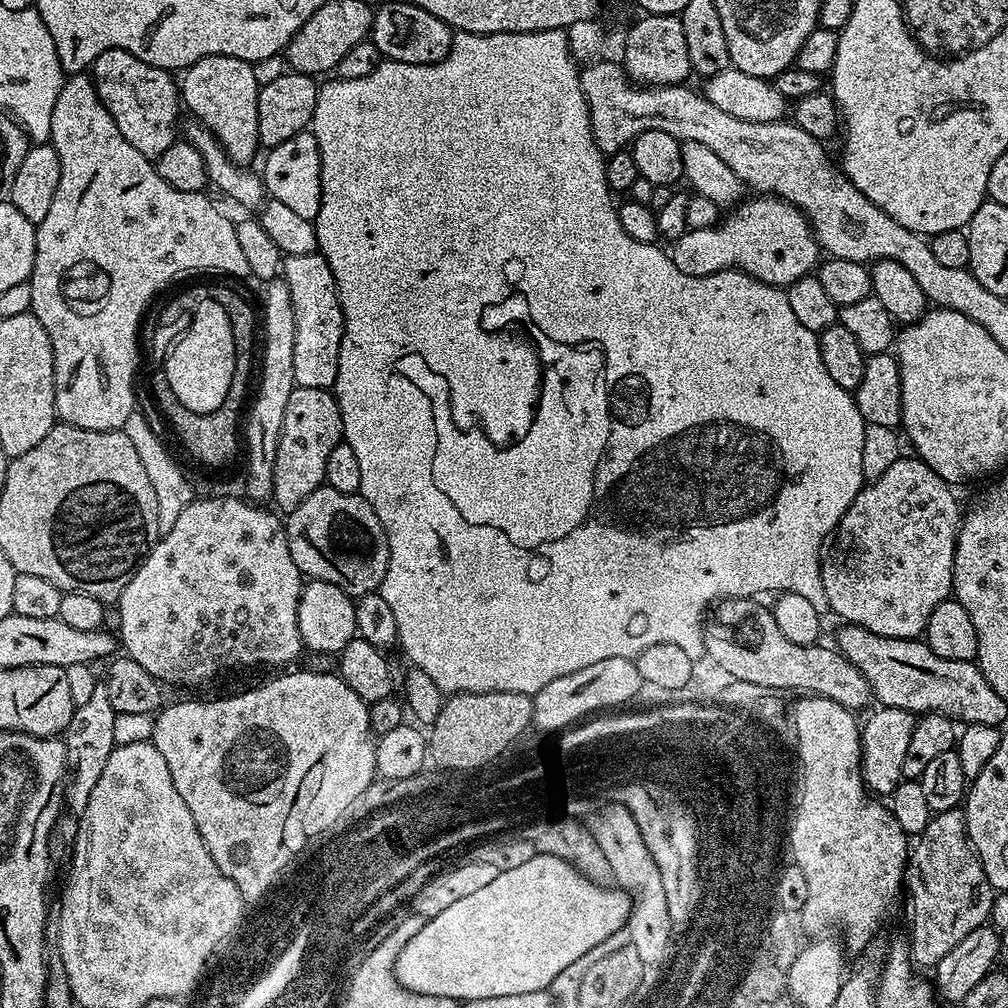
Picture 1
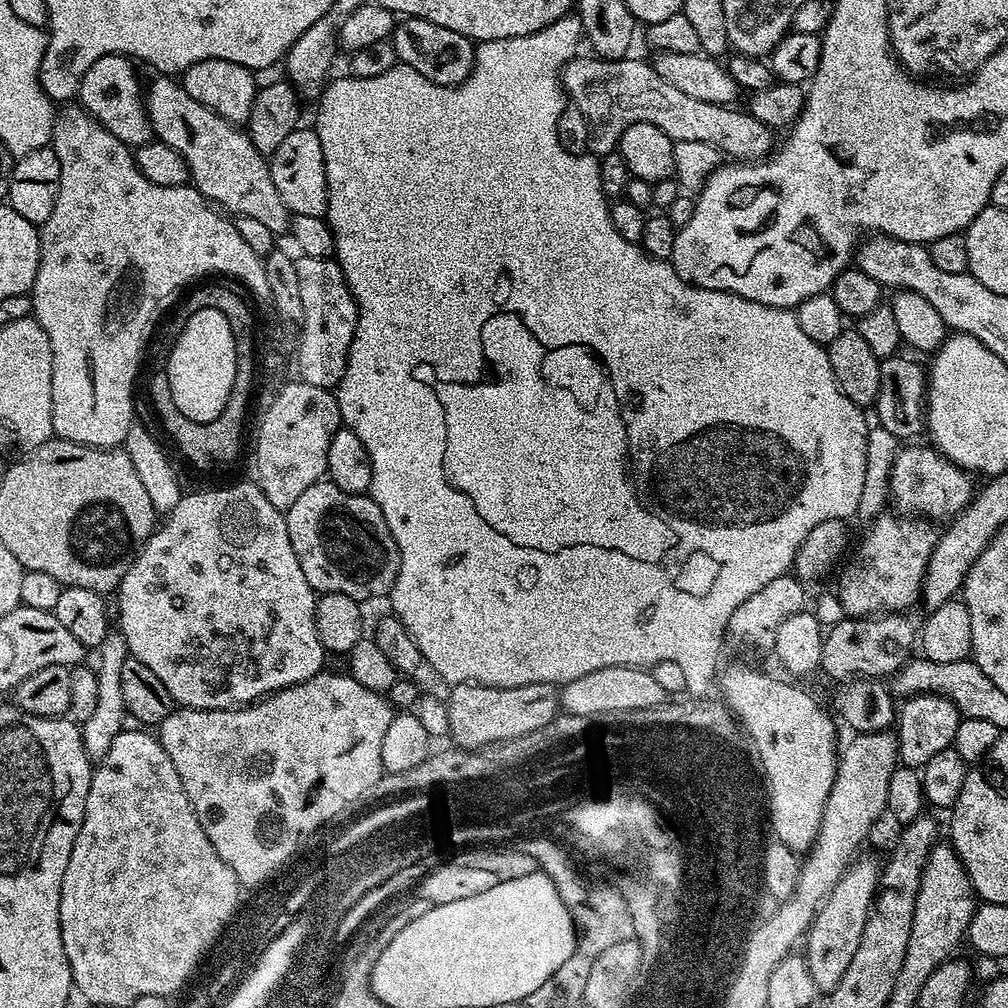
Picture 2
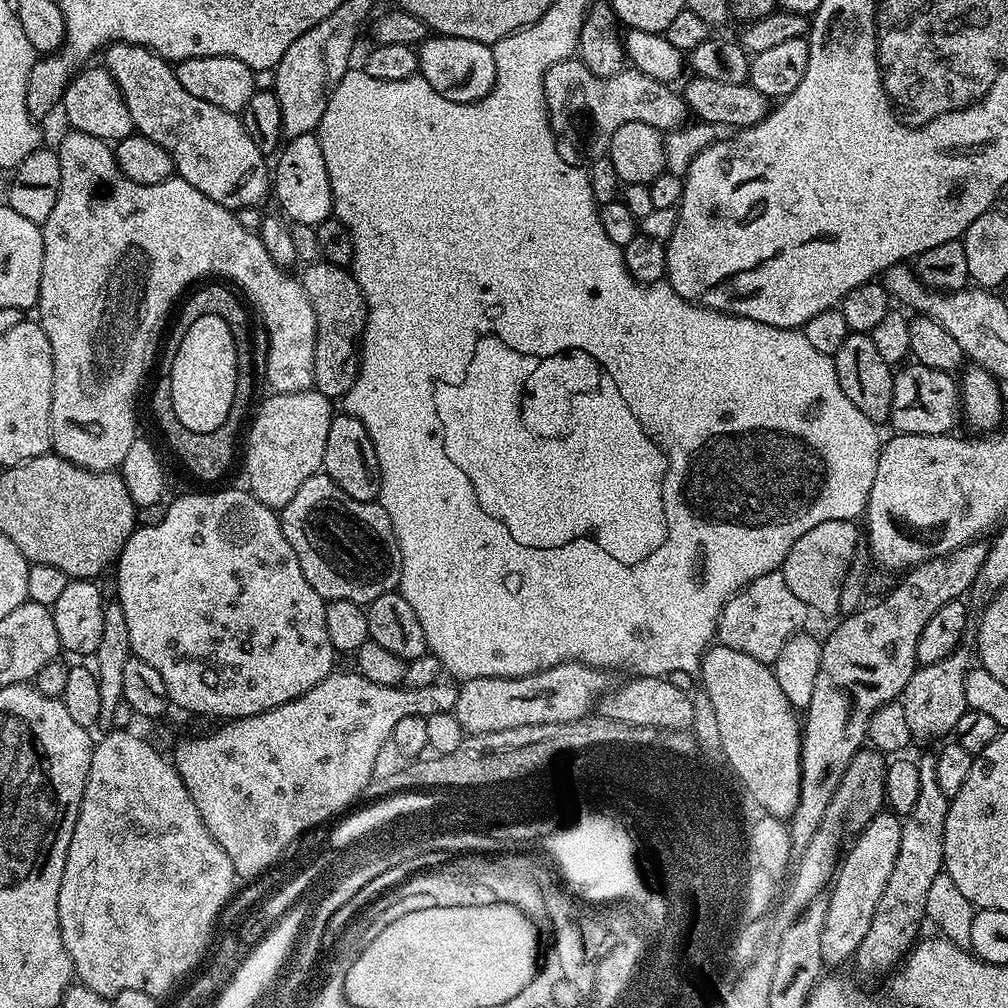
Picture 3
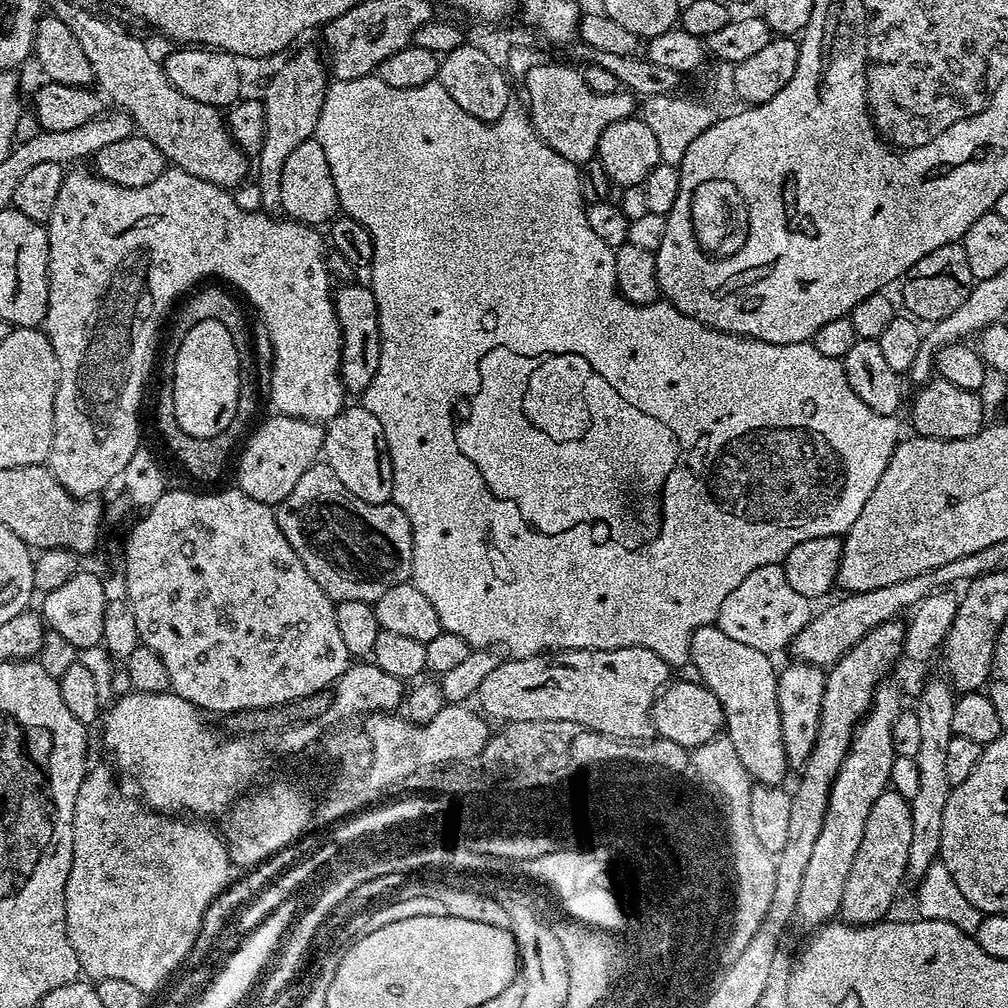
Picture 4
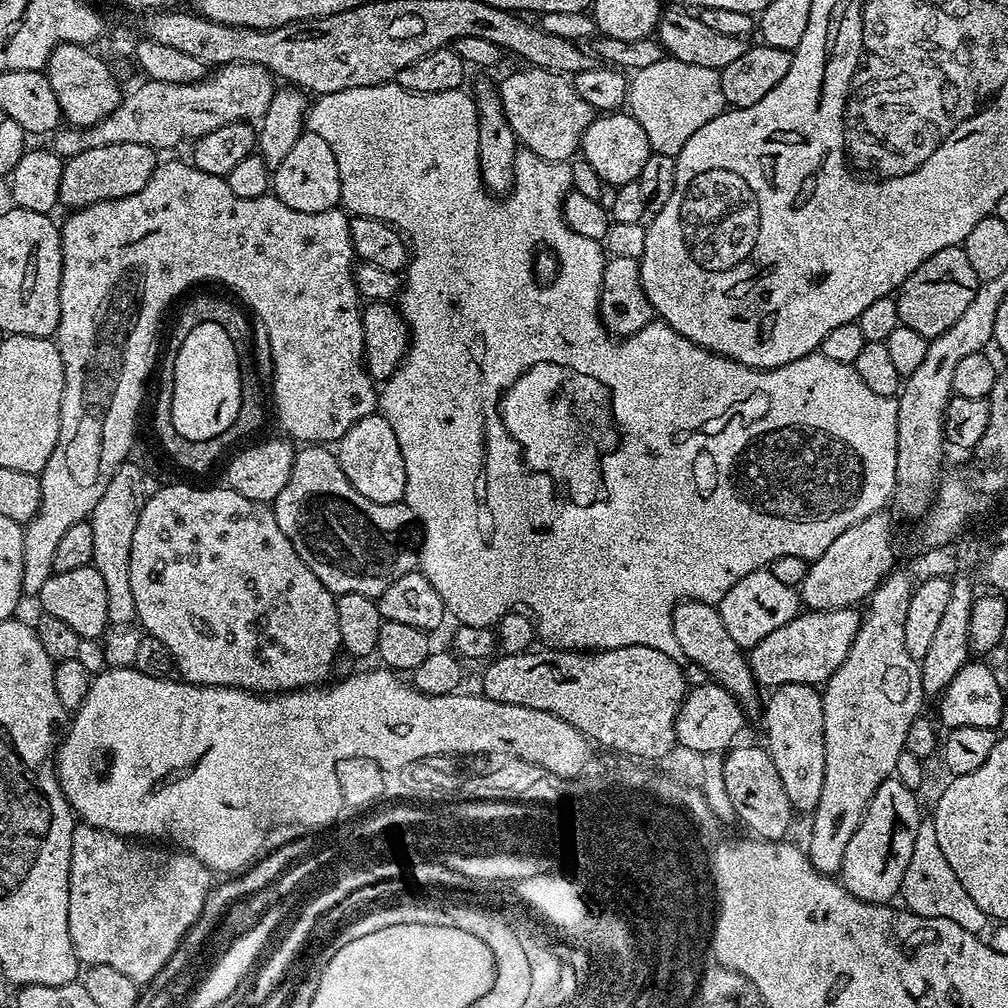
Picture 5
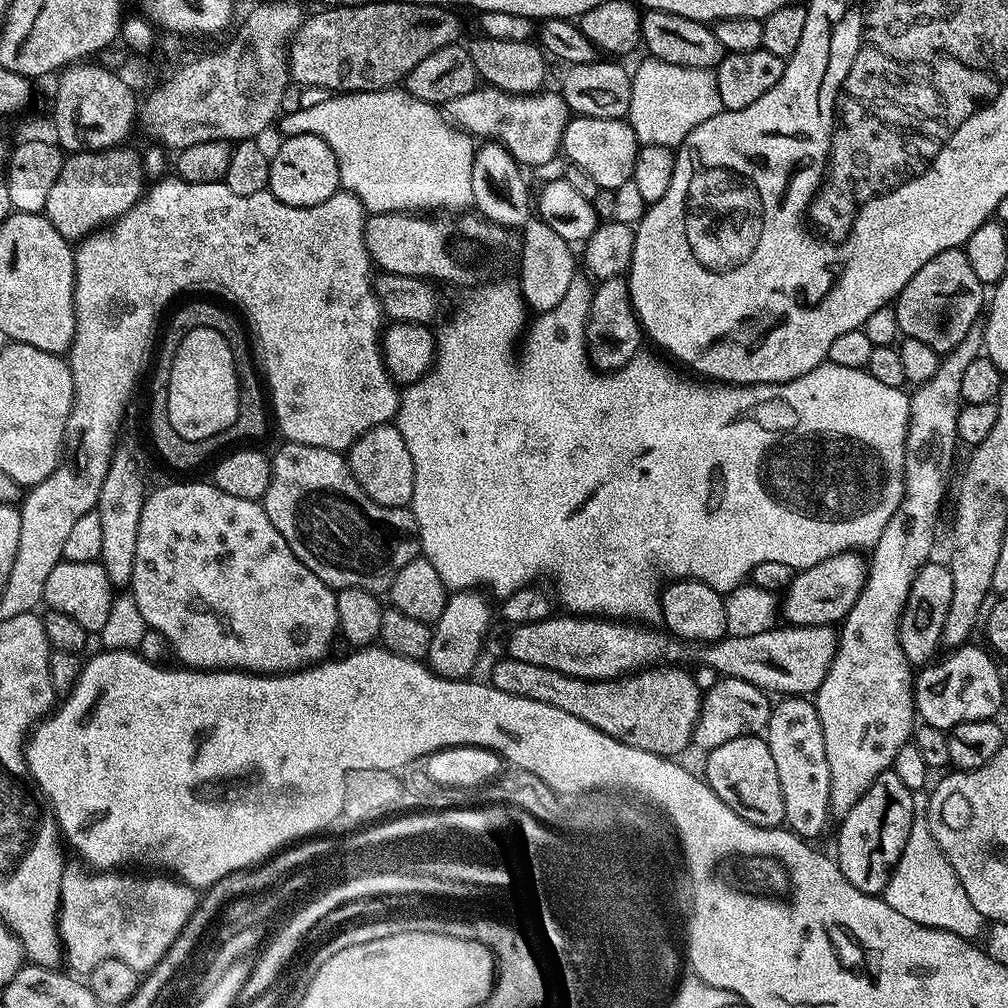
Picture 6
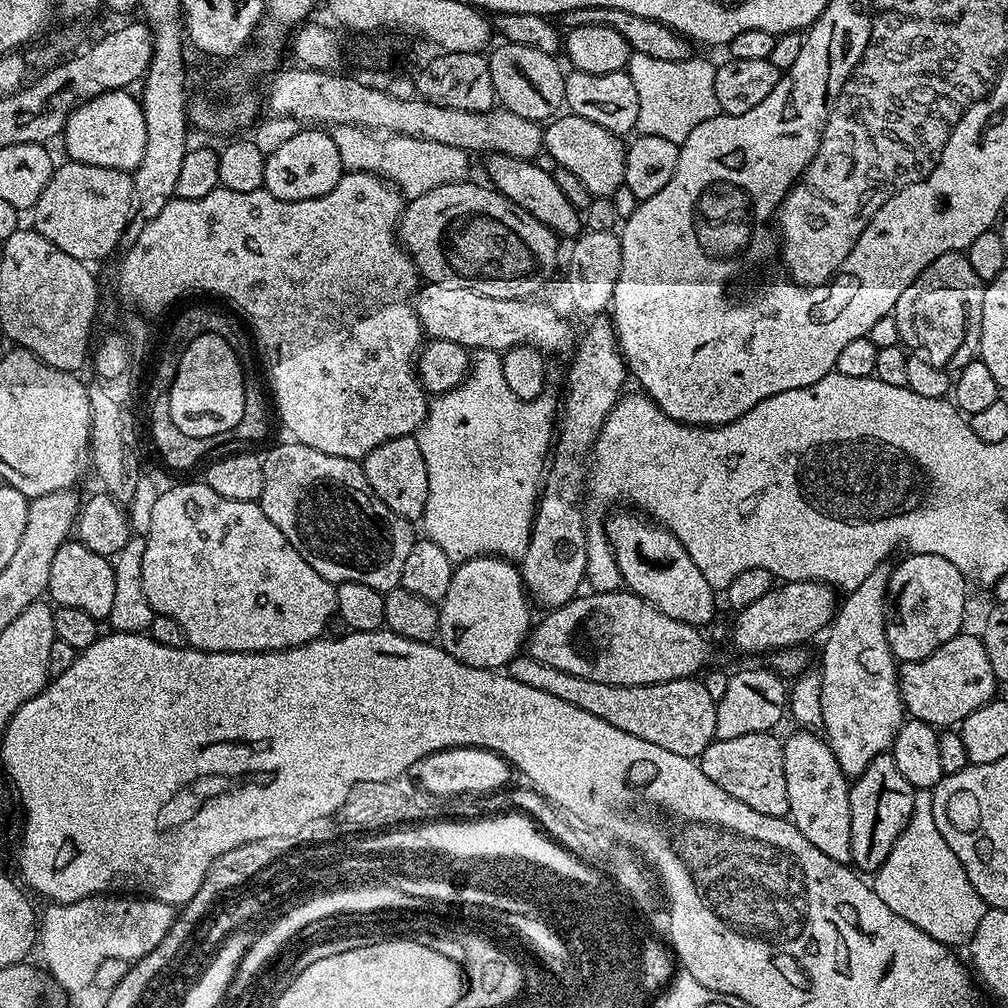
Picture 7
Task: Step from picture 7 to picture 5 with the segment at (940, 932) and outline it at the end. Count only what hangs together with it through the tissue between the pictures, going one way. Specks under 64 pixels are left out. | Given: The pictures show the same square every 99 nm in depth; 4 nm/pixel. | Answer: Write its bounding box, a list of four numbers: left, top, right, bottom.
[899,818,990,934]

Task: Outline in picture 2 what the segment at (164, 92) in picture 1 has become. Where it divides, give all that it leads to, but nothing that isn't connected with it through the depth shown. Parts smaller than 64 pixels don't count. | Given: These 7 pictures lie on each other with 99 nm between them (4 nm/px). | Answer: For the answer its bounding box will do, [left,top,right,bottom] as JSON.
[78,56,153,146]

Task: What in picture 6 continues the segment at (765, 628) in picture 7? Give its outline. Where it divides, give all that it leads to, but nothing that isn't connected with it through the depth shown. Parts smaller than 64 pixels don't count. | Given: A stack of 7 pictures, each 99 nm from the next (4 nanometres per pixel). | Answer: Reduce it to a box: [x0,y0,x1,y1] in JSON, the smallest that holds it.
[782,551,868,625]

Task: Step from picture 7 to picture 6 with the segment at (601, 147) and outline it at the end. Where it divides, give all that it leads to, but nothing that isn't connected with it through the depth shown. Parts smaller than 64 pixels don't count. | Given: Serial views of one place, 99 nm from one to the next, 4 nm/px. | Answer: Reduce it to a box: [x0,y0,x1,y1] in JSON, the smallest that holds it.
[560,115,641,189]

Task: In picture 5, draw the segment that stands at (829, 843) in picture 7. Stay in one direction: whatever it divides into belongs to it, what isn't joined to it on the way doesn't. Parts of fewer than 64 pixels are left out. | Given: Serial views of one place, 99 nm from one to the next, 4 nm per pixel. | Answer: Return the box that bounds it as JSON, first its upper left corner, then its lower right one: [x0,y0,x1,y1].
[764,684,826,814]

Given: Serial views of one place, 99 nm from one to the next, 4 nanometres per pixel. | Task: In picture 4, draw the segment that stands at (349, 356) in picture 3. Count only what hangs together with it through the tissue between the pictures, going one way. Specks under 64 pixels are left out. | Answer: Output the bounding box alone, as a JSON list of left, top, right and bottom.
[334,282,380,394]

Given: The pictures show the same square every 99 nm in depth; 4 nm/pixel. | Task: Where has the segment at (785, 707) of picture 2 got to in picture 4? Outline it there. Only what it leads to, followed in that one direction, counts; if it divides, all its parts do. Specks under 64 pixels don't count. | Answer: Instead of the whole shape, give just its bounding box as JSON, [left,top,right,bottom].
[688,624,790,786]

